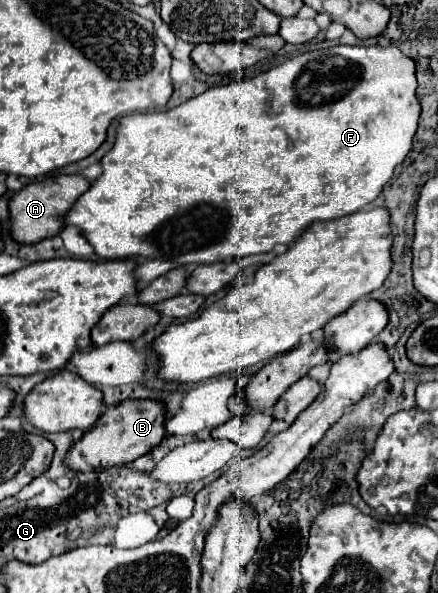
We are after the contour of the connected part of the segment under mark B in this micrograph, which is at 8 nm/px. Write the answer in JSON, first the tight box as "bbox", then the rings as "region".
{"bbox":[64,400,164,472],"region":[[[124,400],[118,406],[106,408],[96,424],[84,432],[84,436],[74,442],[66,456],[64,464],[74,472],[104,470],[120,464],[128,464],[152,448],[156,448],[164,438],[164,404],[154,400]]]}

